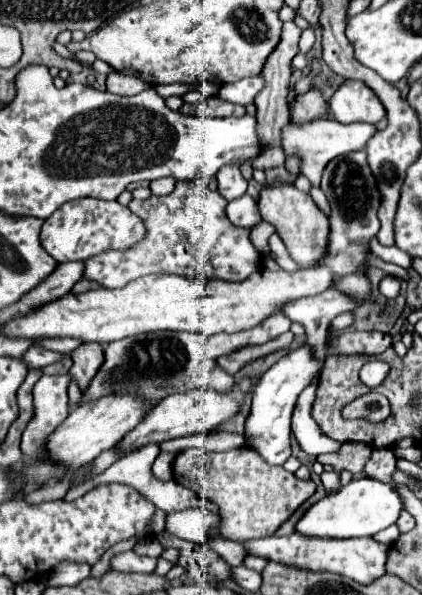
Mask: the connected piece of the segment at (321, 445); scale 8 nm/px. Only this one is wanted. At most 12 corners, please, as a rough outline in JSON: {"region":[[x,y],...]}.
{"region":[[318,379],[294,407],[292,433],[310,455],[332,453],[340,443],[324,437],[310,417]]}

